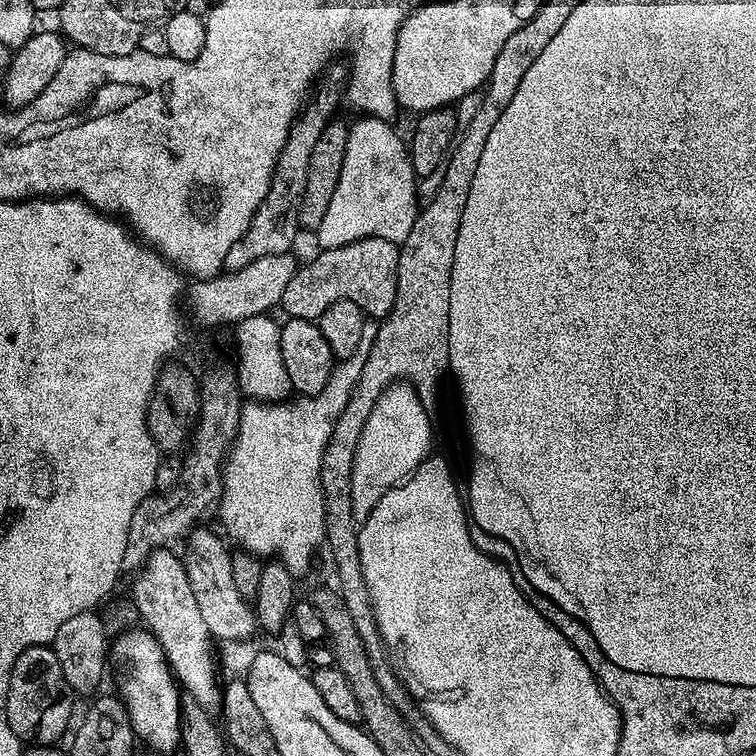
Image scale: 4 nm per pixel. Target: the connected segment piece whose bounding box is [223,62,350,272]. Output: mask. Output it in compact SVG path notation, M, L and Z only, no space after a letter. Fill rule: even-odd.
M333 62L328 65L323 75L319 77L314 91L307 97L291 130L288 131L286 146L282 146L278 162L274 166L270 190L266 198L262 198L262 206L258 206L246 234L242 234L242 238L238 238L238 242L234 242L230 250L226 250L224 272L242 270L252 262L257 262L258 258L293 251L292 243L296 240L296 232L301 231L300 203L306 190L306 170L310 170L310 150L314 150L314 146L318 143L318 134L322 134L324 127L337 115L336 106L340 100L342 102L342 93L348 82L349 65L340 63Z

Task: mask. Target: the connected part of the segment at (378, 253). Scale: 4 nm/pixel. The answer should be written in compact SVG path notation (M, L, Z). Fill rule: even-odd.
M366 237L360 241L350 242L349 245L338 246L334 249L325 248L317 251L317 256L309 264L301 263L297 267L289 284L286 285L286 294L282 294L279 307L288 311L287 315L293 320L319 321L320 315L334 302L349 300L363 310L365 317L383 318L394 306L396 287L398 286L398 258L400 249L394 242L385 238Z

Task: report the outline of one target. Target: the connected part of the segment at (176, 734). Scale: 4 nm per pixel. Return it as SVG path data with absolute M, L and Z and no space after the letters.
M129 627L110 644L110 672L116 675L115 691L120 701L126 706L128 717L132 723L132 730L136 733L137 741L149 744L158 752L172 752L181 747L180 740L180 705L182 703L182 689L172 674L172 668L168 664L168 658L162 646L156 641L156 637L143 627Z

